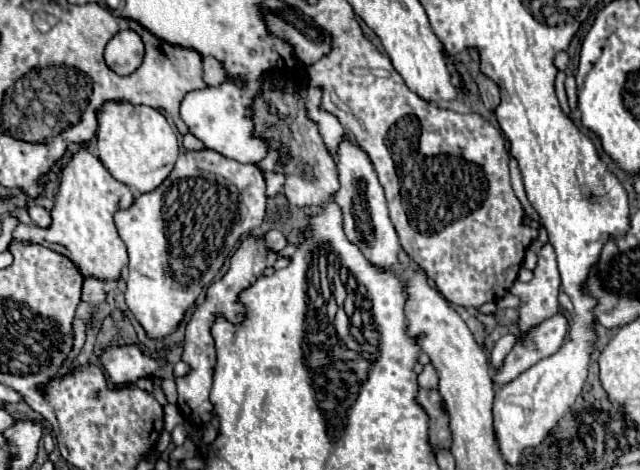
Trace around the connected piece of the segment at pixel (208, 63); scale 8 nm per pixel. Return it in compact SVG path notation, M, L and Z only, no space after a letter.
M211 56L209 58L203 58L203 80L209 86L217 86L223 80L227 80L227 74L225 74L223 66L215 58L211 58Z

